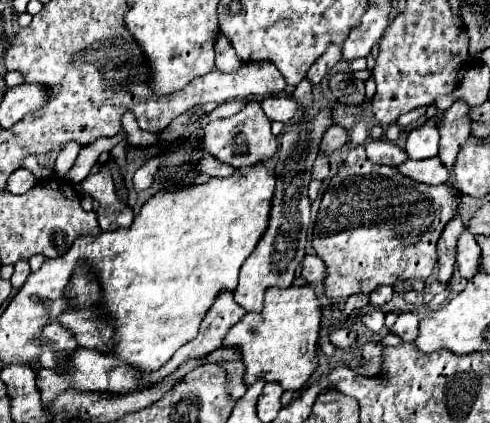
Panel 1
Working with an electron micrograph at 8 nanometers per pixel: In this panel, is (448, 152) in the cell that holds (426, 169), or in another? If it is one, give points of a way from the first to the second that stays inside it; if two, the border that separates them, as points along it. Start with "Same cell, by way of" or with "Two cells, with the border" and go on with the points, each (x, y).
Two cells, with the border (437, 156), (441, 160), (441, 165), (445, 166), (445, 169), (448, 171), (449, 174), (448, 181), (445, 183)

